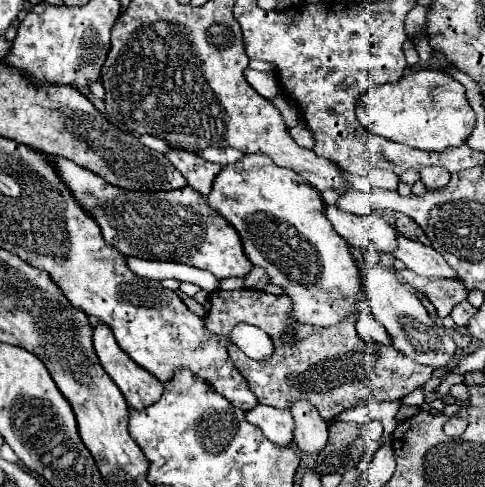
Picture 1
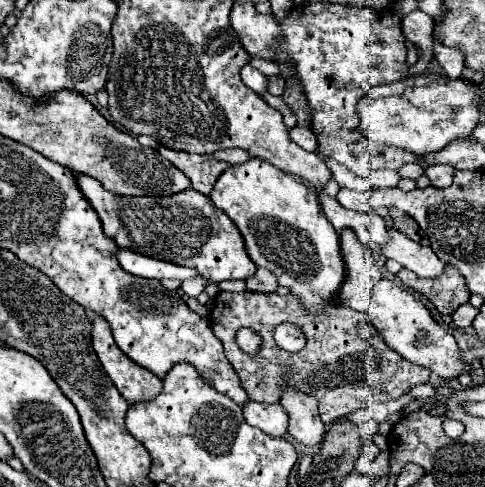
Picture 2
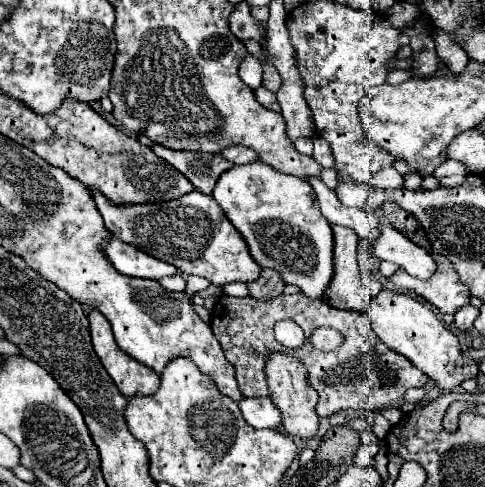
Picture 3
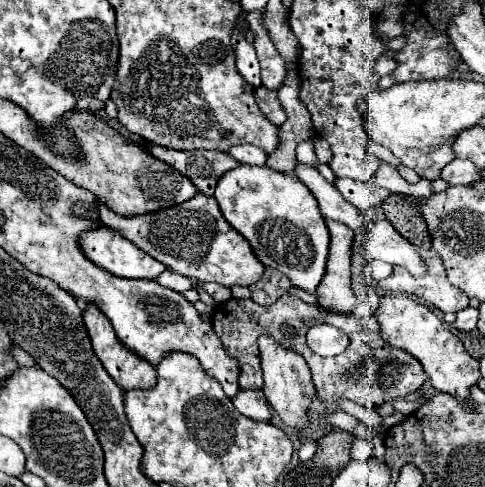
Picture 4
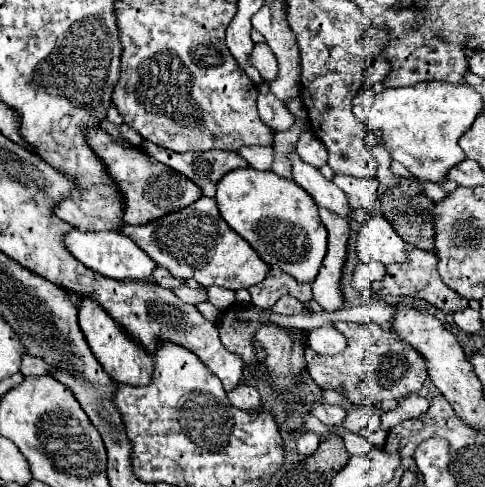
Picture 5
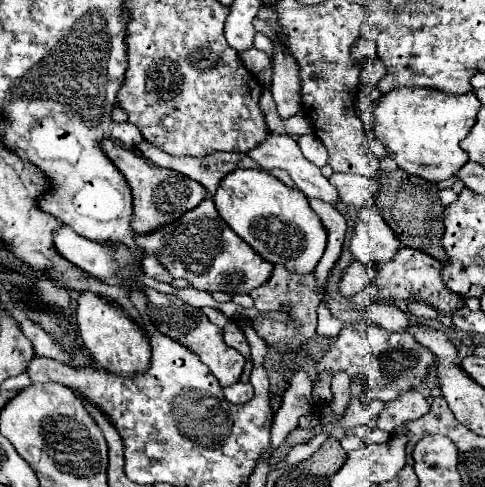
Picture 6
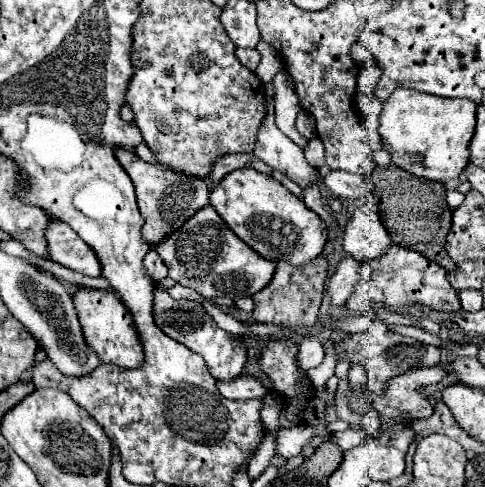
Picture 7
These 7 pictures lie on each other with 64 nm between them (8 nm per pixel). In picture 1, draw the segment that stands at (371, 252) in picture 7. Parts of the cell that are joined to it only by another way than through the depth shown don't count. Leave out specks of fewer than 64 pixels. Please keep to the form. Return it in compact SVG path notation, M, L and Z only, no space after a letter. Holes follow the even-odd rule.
M398 236L398 248L394 252L394 258L402 260L418 276L426 276L426 278L458 278L456 270L450 268L450 264L444 260L444 256L438 254L432 246L408 240L404 236Z

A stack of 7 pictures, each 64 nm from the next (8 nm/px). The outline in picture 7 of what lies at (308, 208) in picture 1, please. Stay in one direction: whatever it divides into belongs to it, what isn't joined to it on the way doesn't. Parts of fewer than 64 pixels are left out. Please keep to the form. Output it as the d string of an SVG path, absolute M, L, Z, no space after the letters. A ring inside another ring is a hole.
M240 168L224 176L224 180L210 192L210 204L240 240L274 262L286 260L292 266L304 266L322 254L328 240L328 230L322 228L318 214L308 210L298 196L272 176L252 168Z

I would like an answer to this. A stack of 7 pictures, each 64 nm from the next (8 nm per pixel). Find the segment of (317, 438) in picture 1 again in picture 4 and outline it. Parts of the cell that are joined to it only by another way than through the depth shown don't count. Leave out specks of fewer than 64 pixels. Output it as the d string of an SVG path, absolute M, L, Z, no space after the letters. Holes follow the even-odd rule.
M260 336L258 340L260 346L260 358L262 358L262 372L264 372L264 388L262 392L266 394L270 406L276 410L280 420L294 428L294 430L304 430L310 426L308 410L312 400L316 398L316 388L310 378L310 368L304 364L304 358L298 356L296 352L290 352L282 348L276 340L268 336Z

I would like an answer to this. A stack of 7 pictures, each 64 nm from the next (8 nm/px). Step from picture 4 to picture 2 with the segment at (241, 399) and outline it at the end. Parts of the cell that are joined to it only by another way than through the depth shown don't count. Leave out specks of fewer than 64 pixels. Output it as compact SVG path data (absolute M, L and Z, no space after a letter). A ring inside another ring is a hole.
M248 402L244 406L244 418L250 426L260 428L268 436L284 438L288 434L288 414L280 404Z

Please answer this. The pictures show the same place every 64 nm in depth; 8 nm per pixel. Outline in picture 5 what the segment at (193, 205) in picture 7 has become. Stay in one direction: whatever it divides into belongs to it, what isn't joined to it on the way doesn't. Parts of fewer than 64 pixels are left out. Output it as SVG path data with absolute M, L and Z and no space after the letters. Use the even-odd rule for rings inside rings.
M100 126L84 128L84 136L86 136L88 146L106 166L112 182L118 186L124 198L122 216L126 224L146 224L148 220L156 220L168 212L176 212L202 196L196 184L192 184L192 180L188 180L186 176L180 176L178 172L172 172L172 168L168 168L166 164L152 160L142 148L134 148L124 142L118 142L104 128Z

